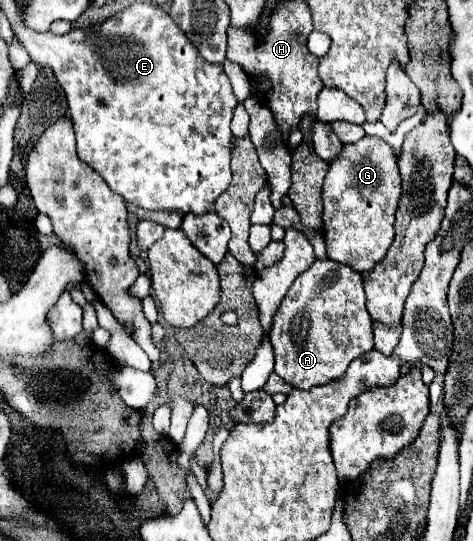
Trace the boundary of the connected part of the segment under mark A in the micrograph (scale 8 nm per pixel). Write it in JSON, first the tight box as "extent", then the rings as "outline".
{"extent":[269,260,373,390],"outline":[[[315,260],[301,276],[297,276],[287,296],[283,298],[281,308],[277,310],[277,316],[273,318],[273,330],[269,340],[275,354],[275,372],[287,384],[303,390],[329,384],[341,378],[357,356],[373,348],[371,326],[373,326],[373,320],[367,314],[361,274],[347,264],[339,264],[333,260]]]}

